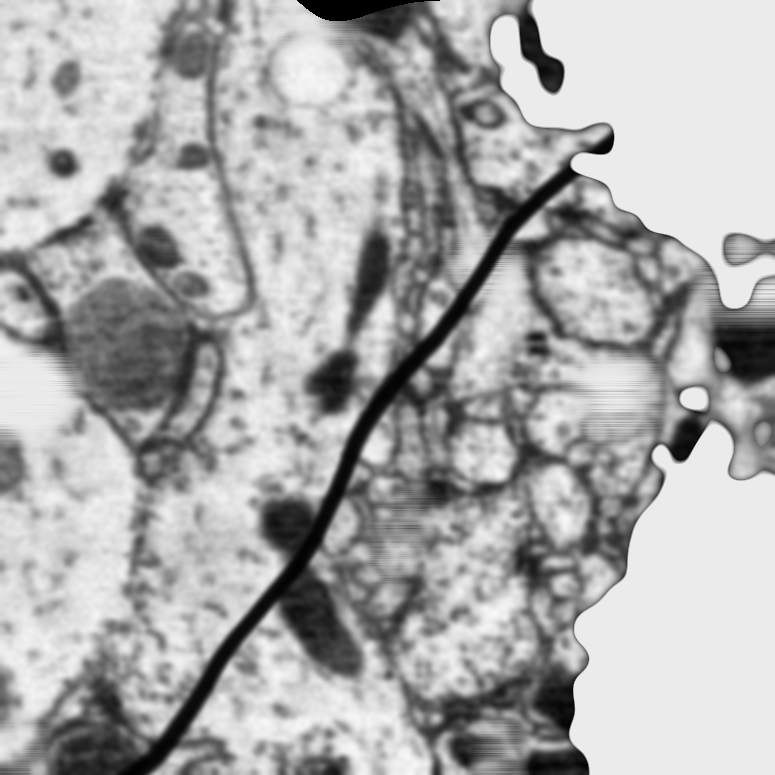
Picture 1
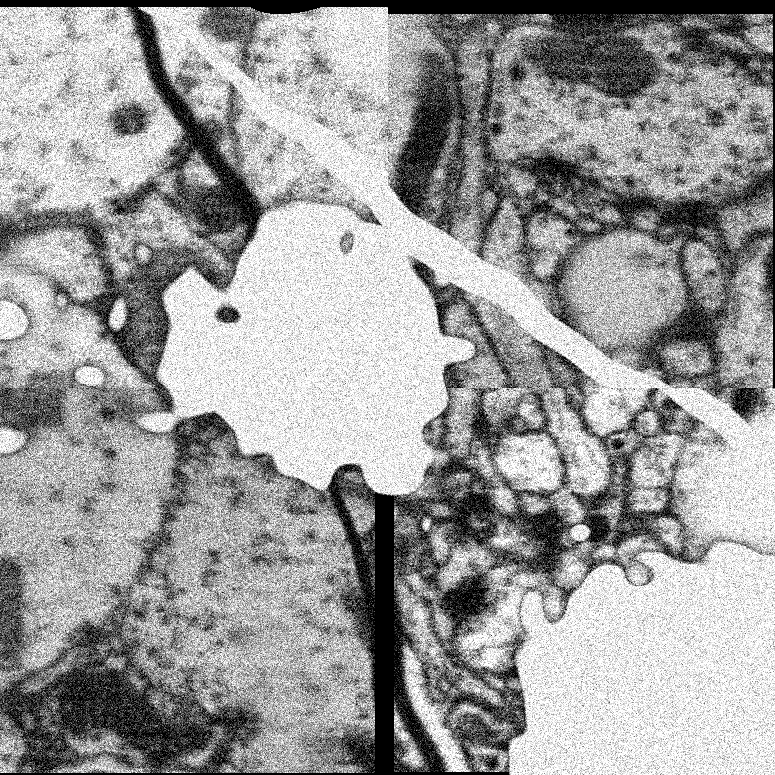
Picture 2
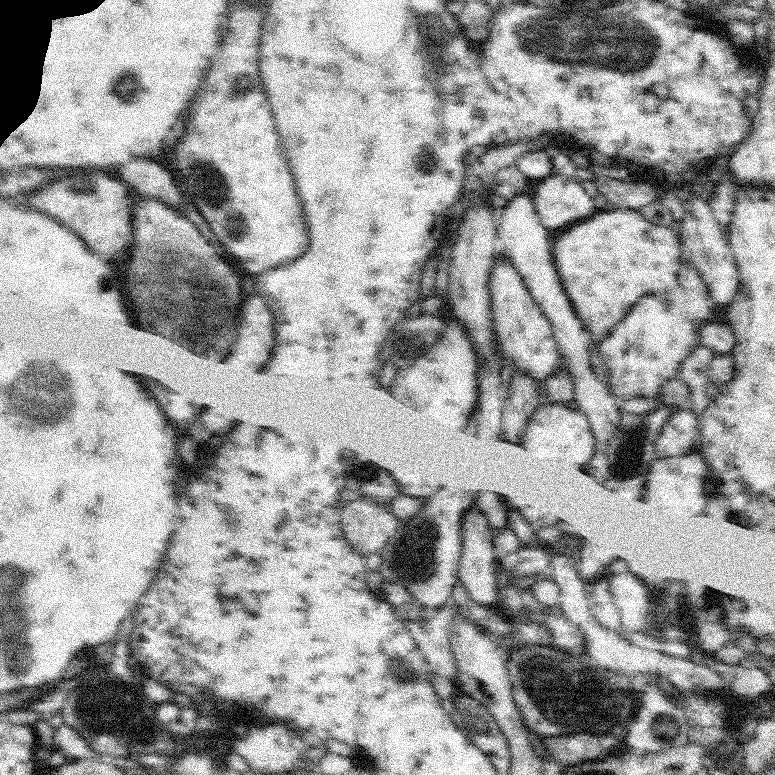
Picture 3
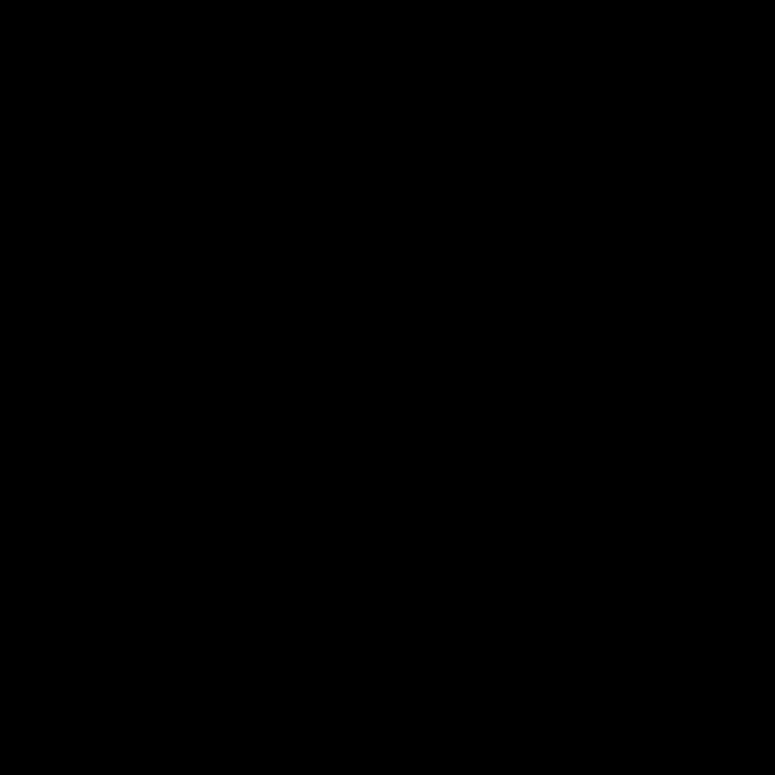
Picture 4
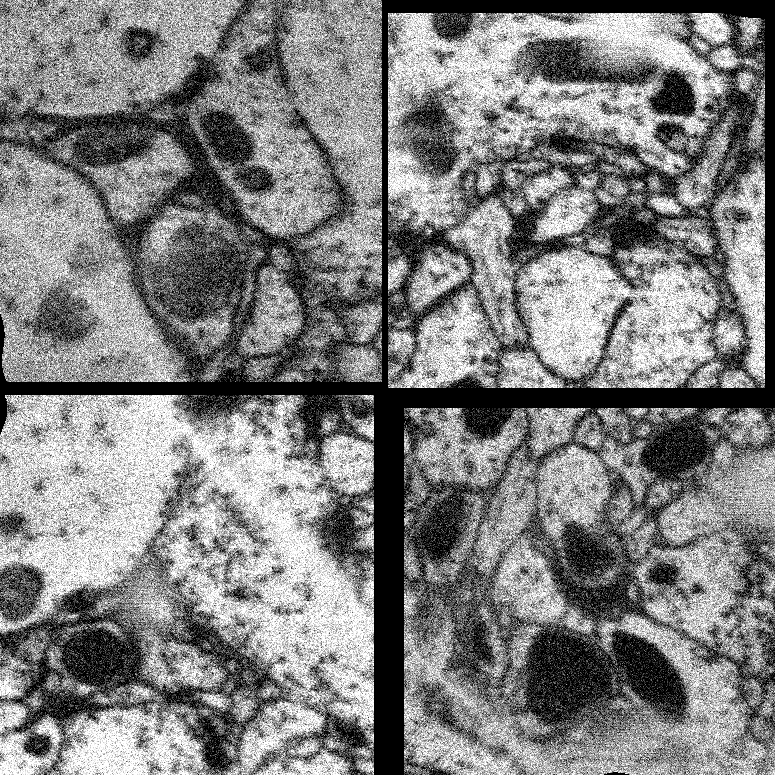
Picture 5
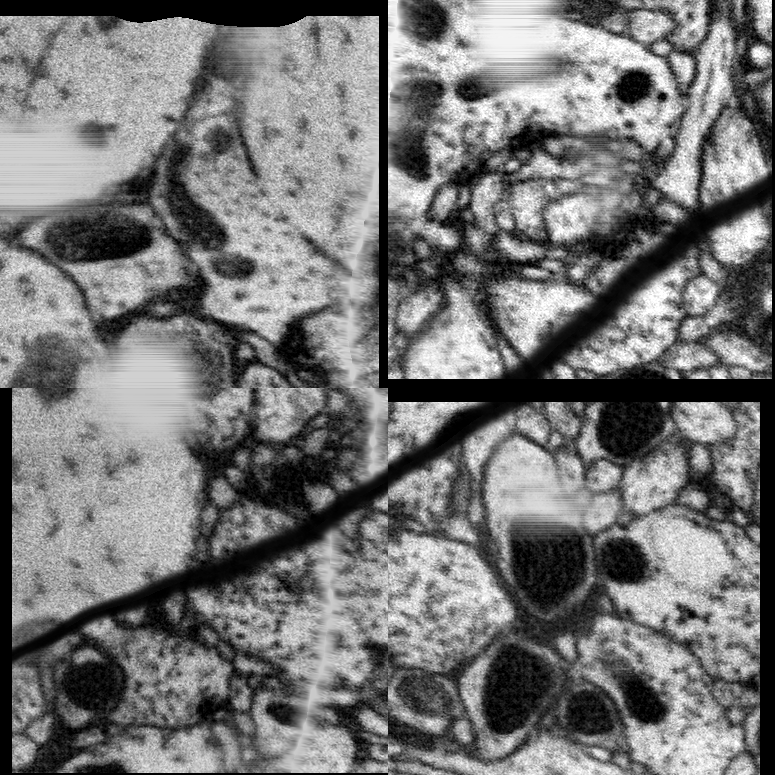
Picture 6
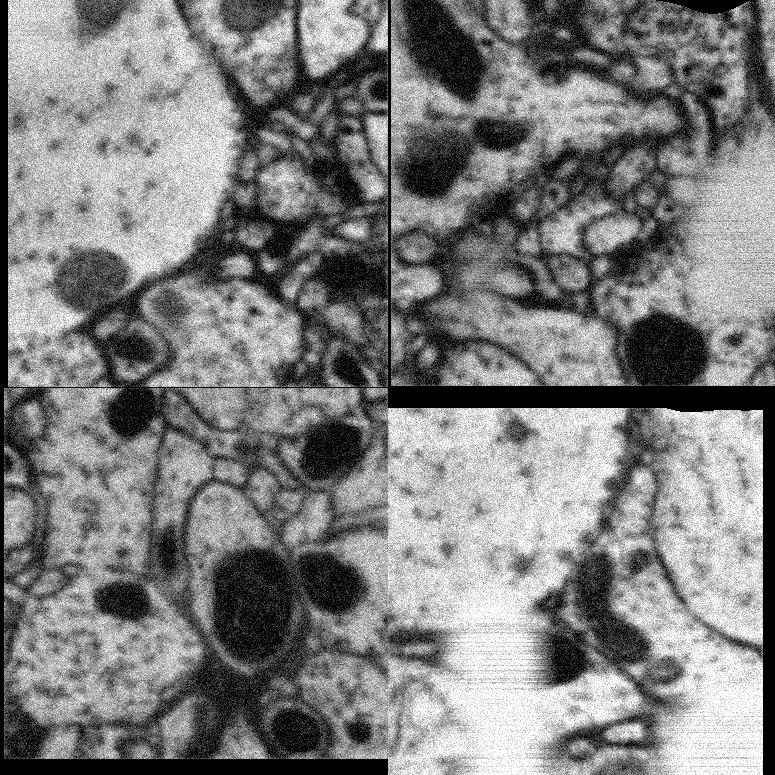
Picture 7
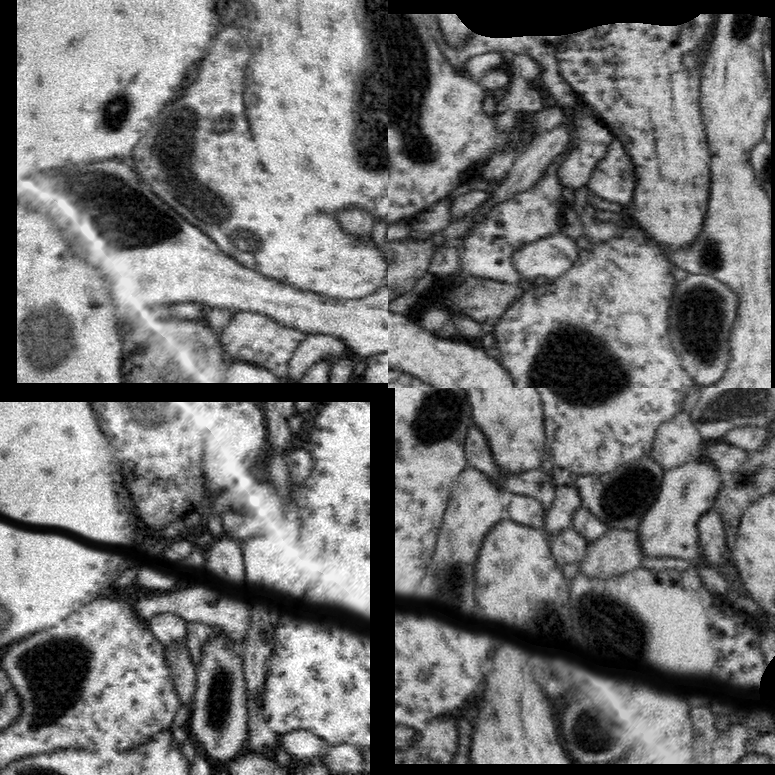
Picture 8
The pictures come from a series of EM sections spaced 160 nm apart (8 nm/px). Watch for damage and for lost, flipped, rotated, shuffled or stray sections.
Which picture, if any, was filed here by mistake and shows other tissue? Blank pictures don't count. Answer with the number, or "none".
none

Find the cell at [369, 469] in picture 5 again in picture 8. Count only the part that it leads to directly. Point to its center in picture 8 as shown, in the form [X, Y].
[278, 576]

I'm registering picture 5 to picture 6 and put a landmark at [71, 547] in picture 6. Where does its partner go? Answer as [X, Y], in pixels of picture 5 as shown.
[57, 481]

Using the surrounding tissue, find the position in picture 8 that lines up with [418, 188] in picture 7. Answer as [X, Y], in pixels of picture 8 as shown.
[373, 182]

